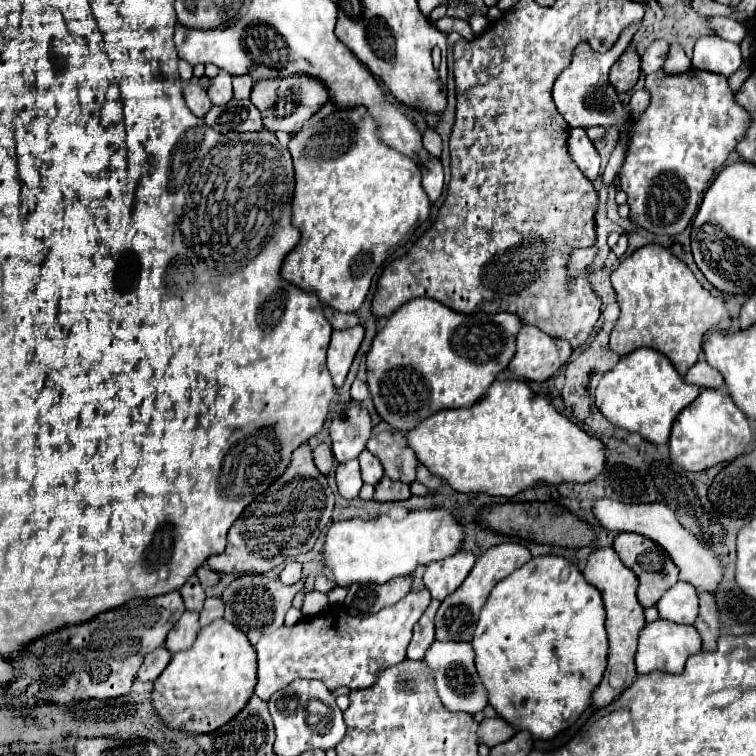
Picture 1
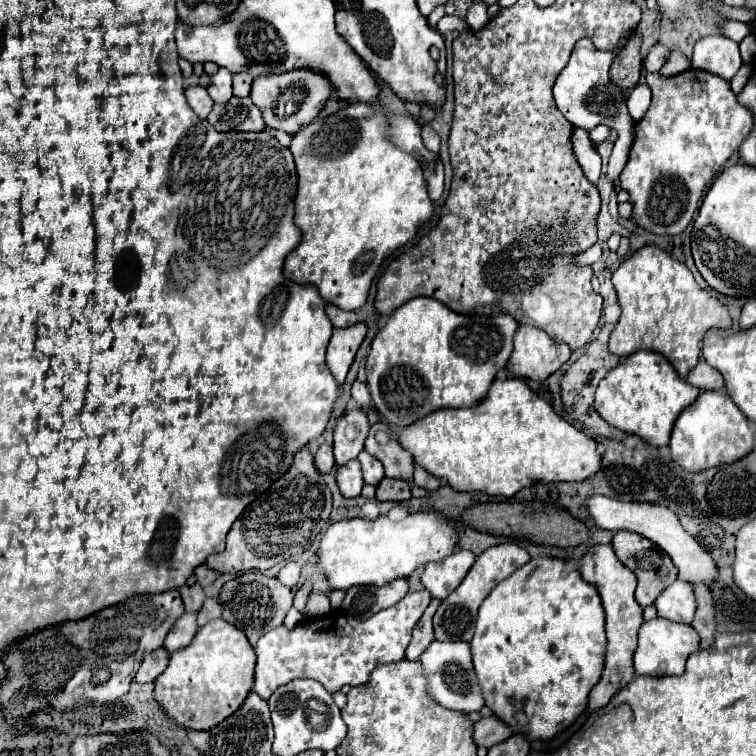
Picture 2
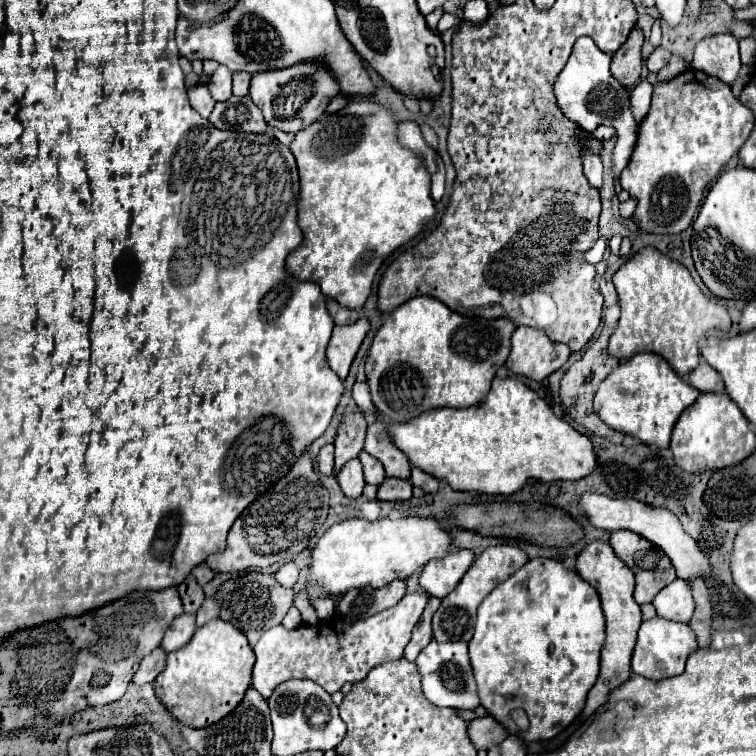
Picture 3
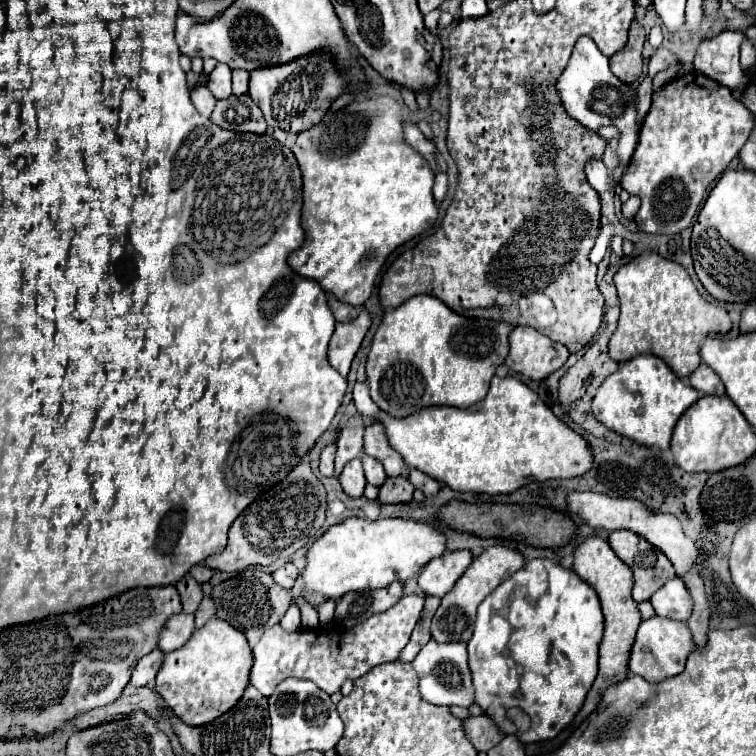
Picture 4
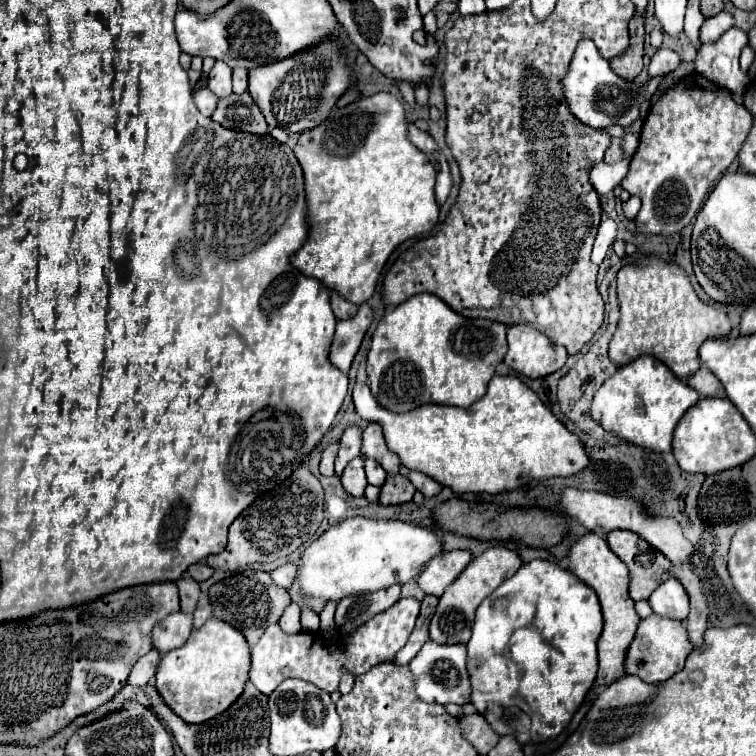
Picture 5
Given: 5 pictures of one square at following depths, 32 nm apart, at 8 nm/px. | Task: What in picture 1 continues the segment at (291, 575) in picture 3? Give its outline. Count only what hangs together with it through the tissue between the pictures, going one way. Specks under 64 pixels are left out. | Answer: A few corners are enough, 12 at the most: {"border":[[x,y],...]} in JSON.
{"border":[[288,562],[280,574],[284,584],[296,584],[302,578],[302,564]]}

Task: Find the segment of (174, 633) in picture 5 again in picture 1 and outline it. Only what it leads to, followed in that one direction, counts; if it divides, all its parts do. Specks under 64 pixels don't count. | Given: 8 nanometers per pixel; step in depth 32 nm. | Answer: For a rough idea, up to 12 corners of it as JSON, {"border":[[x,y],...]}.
{"border":[[184,612],[164,646],[188,650],[200,632],[198,612]]}

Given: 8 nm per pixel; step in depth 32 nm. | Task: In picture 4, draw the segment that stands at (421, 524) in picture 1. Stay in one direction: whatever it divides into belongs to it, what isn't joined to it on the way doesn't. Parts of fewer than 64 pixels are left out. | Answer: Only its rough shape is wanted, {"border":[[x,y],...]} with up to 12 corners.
{"border":[[348,518],[308,550],[324,598],[406,582],[446,552],[432,524]]}

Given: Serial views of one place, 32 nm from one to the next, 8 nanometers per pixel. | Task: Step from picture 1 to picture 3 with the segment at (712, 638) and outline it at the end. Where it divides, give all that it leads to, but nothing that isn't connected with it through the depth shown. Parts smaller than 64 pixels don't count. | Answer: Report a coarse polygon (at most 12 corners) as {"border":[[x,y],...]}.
{"border":[[702,580],[688,582],[696,600],[690,628],[700,648],[712,642],[712,602]]}

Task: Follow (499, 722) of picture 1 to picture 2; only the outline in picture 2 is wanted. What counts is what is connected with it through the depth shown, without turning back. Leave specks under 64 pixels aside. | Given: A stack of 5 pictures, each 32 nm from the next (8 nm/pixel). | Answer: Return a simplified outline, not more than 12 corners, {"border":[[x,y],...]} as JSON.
{"border":[[482,718],[474,736],[478,746],[492,748],[512,730],[502,720]]}

